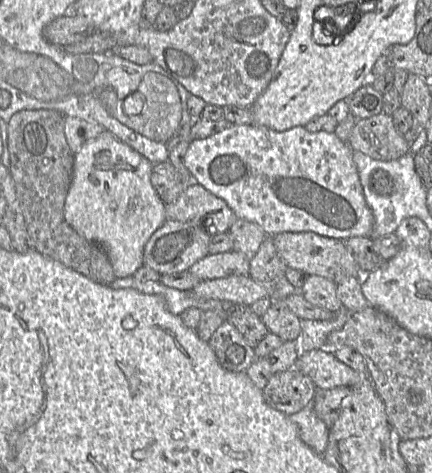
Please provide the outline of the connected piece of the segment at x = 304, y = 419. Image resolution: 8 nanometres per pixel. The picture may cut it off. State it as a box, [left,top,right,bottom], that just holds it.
[289,400,329,456]

